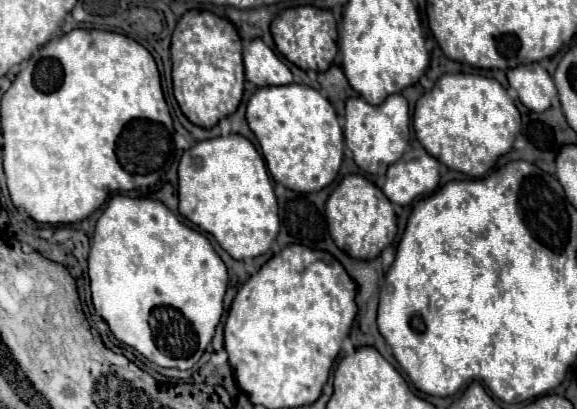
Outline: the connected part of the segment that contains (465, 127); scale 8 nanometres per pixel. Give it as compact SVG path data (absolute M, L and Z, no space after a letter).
M443 74L433 90L417 100L413 128L423 148L439 162L471 178L481 178L499 156L513 148L515 136L521 132L521 116L497 80L475 74Z

